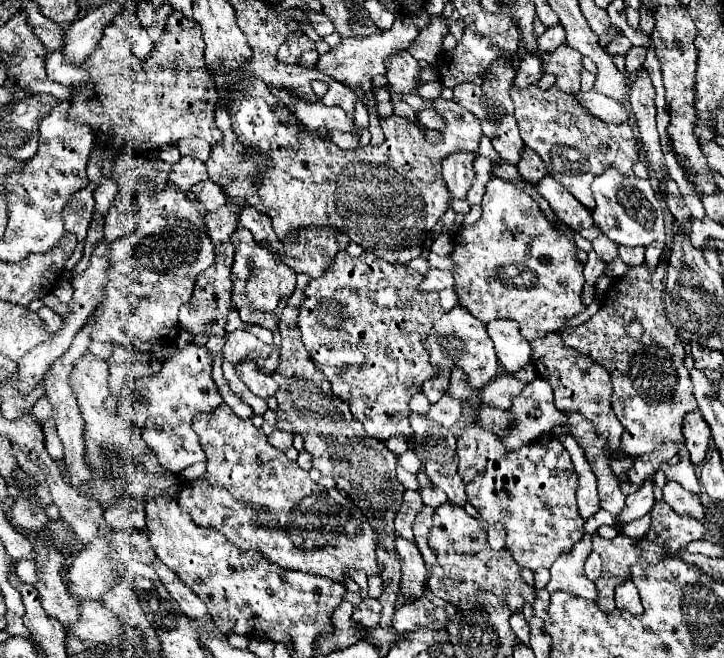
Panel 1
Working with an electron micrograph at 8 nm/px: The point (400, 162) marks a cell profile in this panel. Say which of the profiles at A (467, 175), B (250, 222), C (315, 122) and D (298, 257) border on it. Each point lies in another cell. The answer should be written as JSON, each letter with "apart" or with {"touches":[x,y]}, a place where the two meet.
{"A":{"touches":[441,169]},"B":{"touches":[274,229]},"C":{"touches":[283,102]},"D":{"touches":[326,227]}}

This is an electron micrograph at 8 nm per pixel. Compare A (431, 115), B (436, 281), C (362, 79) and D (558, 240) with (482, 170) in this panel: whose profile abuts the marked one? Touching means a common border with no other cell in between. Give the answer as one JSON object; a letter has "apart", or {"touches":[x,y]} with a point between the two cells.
{"A":"apart","B":"apart","C":"apart","D":{"touches":[485,190]}}

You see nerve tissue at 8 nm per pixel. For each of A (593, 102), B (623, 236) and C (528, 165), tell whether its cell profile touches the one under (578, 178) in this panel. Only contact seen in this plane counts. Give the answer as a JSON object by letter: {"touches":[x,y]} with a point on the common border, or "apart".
{"A":{"touches":[595,116]},"B":{"touches":[602,173]},"C":{"touches":[538,156]}}

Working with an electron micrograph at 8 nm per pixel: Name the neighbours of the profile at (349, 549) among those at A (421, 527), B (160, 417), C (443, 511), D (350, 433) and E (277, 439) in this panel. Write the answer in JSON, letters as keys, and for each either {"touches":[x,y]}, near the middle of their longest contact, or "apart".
{"A":"apart","B":{"touches":[196,432]},"C":"apart","D":{"touches":[362,510]},"E":{"touches":[274,446]}}

